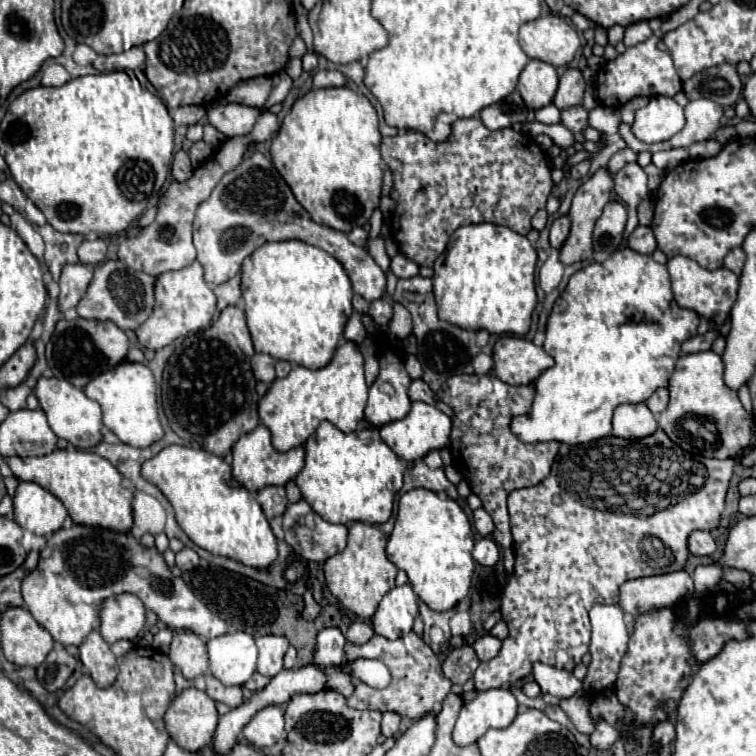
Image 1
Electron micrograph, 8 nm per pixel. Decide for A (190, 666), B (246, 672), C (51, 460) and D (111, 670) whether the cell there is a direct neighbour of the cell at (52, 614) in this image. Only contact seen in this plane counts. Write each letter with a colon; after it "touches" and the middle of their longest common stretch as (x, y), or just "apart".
A: touches (191, 631)
B: touches (218, 635)
C: touches (101, 527)
D: touches (86, 636)

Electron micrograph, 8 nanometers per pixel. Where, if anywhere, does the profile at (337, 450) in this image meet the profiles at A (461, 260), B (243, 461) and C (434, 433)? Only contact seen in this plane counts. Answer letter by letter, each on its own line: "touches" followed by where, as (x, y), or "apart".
A: apart
B: touches (303, 463)
C: touches (388, 446)

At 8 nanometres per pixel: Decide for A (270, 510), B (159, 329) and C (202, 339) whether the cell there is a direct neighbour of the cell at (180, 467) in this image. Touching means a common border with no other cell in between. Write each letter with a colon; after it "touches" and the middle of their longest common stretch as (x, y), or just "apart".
A: touches (260, 506)
B: apart
C: touches (205, 449)

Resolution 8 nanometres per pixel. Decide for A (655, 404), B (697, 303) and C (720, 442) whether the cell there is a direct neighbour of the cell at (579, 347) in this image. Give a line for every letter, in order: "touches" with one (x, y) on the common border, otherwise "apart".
A: touches (654, 391)
B: touches (673, 295)
C: touches (673, 370)

